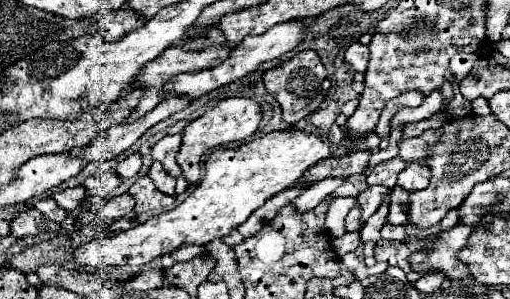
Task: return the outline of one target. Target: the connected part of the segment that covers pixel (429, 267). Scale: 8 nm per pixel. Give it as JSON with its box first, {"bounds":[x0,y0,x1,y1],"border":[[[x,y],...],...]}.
{"bounds":[408,225,476,279],"border":[[[454,225],[448,231],[440,231],[436,239],[428,239],[424,247],[410,253],[408,263],[414,273],[428,273],[428,271],[442,271],[448,279],[466,279],[470,277],[468,265],[460,263],[458,253],[468,243],[476,227],[468,225]]]}

